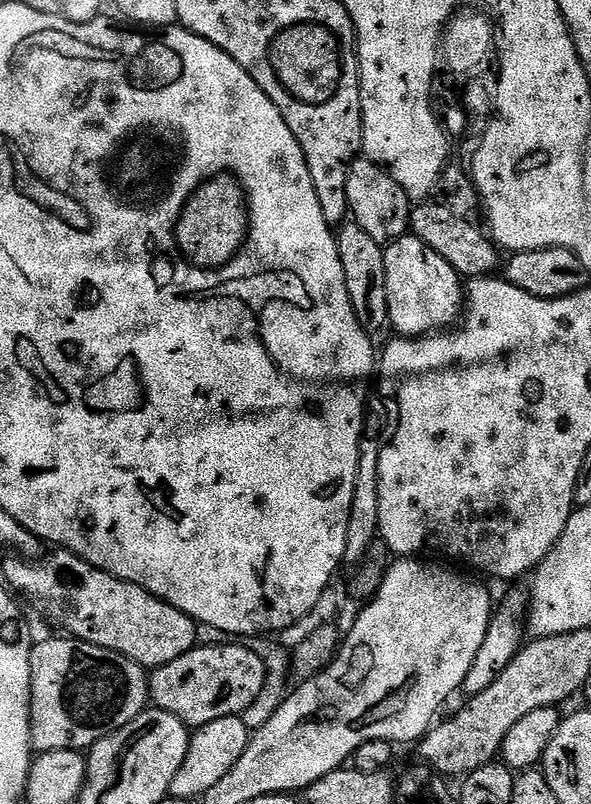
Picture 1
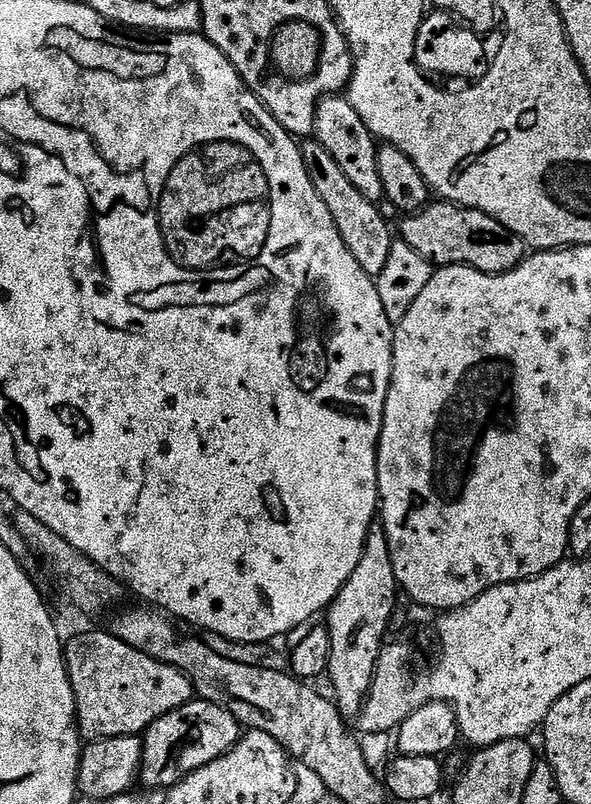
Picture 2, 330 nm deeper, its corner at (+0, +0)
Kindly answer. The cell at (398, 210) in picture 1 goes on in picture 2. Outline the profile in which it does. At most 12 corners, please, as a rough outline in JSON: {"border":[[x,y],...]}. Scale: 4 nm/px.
{"border":[[343,95],[316,110],[314,139],[354,190],[384,200],[378,141]]}

